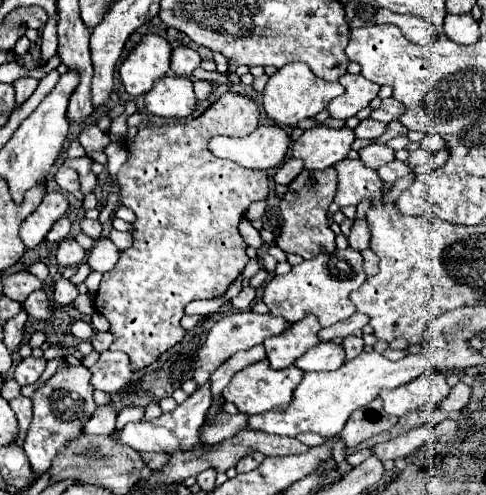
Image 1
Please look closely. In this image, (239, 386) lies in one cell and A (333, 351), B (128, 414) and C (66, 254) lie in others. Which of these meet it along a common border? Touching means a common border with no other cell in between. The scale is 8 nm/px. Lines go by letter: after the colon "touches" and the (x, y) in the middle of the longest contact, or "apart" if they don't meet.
A: touches (299, 368)
B: apart
C: apart

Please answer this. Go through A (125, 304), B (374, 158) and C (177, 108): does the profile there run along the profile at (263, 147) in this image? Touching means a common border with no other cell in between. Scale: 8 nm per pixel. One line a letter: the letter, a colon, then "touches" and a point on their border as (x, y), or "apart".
A: touches (243, 166)
B: apart
C: apart

